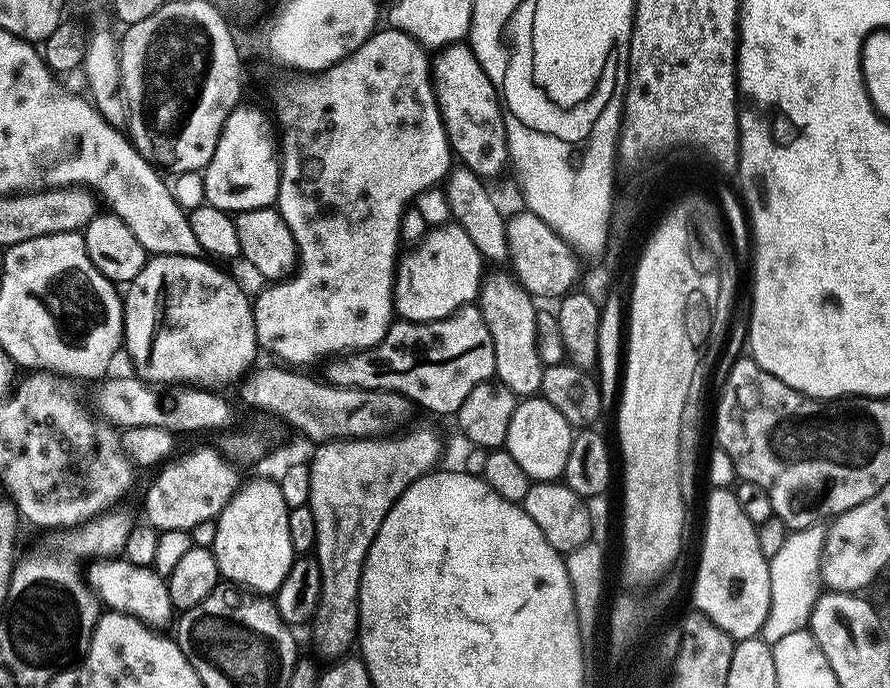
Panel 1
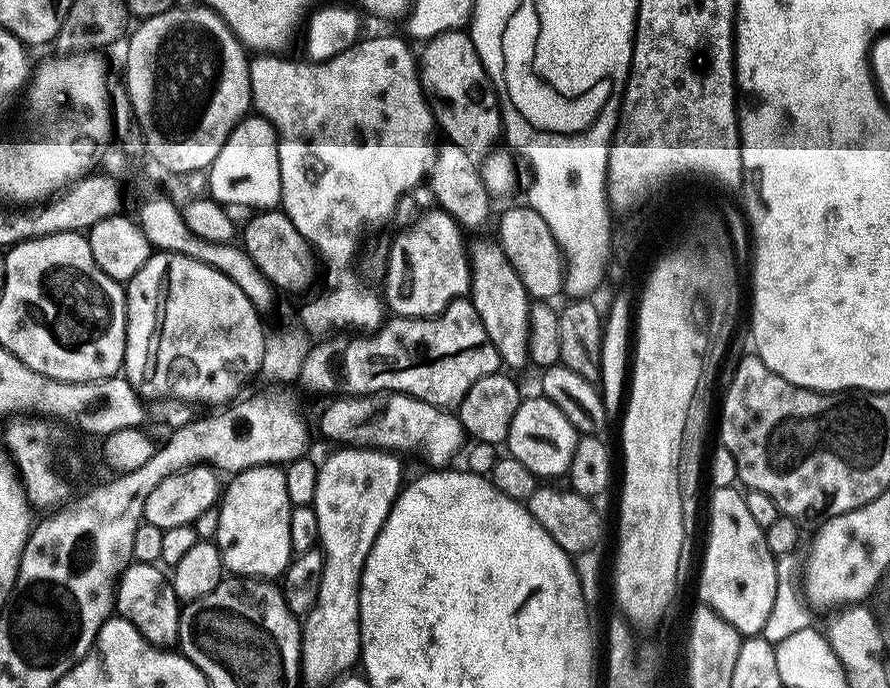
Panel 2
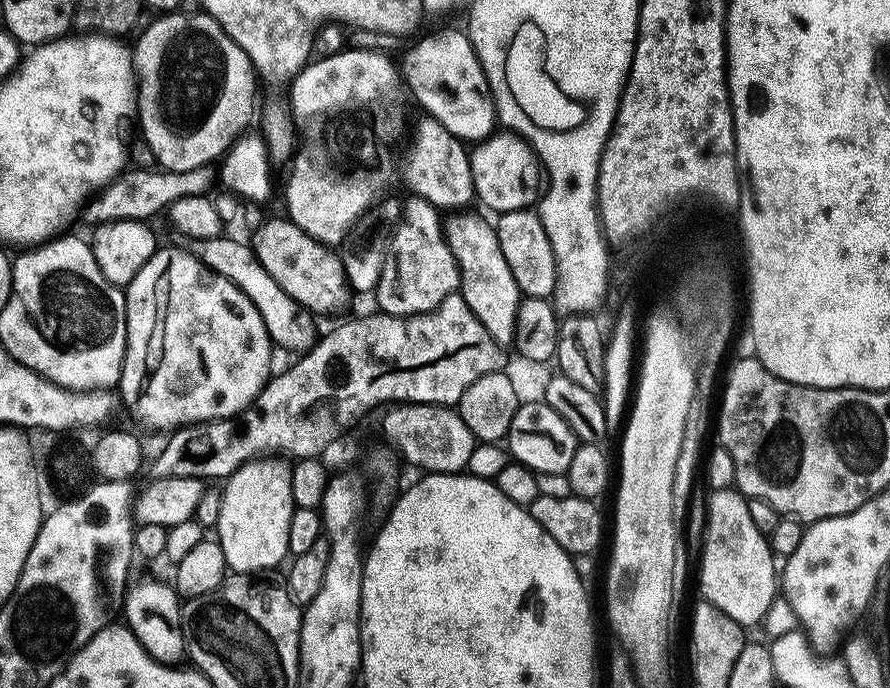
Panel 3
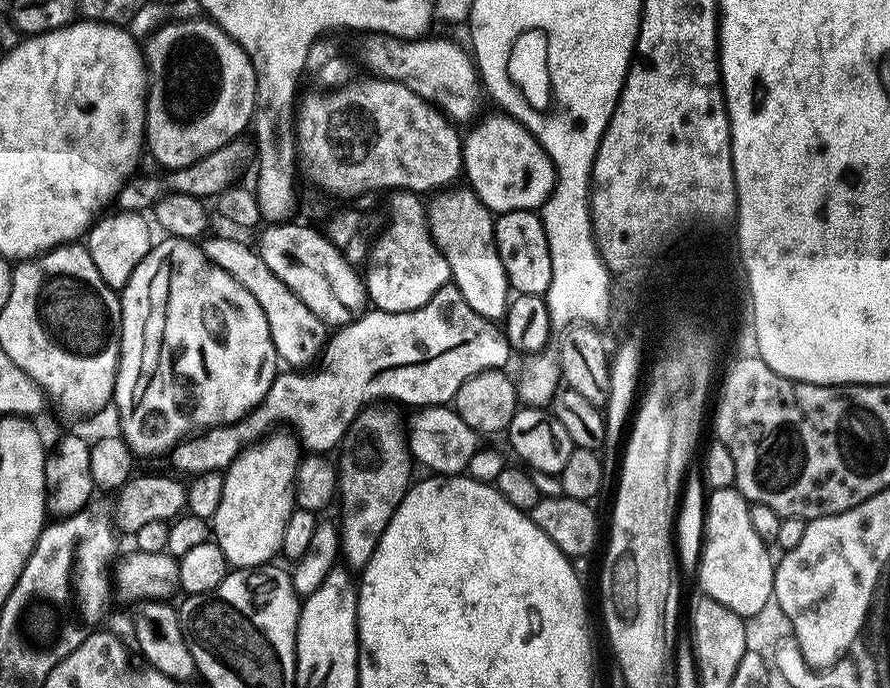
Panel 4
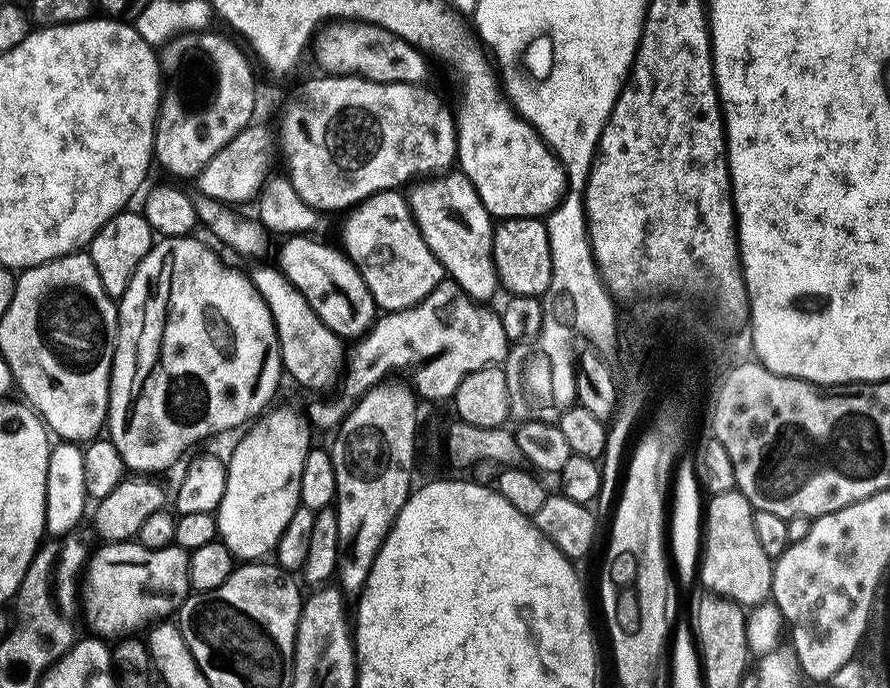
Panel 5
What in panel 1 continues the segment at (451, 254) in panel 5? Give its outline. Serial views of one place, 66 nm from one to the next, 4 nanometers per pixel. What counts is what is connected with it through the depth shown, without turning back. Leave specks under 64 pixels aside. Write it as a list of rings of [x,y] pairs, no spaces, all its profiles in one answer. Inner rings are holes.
[[[504,270],[485,275],[480,287],[478,307],[484,315],[486,326],[494,342],[495,379],[504,384],[517,398],[532,398],[539,393],[542,374],[546,365],[540,361],[536,345],[537,301],[520,284],[519,280],[509,277]]]

